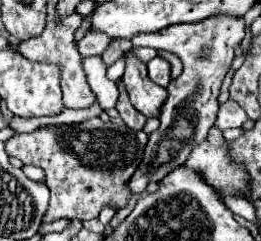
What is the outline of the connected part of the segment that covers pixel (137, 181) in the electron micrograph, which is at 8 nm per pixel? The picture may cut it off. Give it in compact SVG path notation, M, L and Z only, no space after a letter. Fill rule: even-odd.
M207 18L197 24L183 24L183 26L167 26L167 30L159 30L155 34L137 34L131 38L133 46L151 46L161 48L177 54L183 62L183 72L179 78L171 80L167 90L169 98L161 108L161 126L157 132L149 136L149 142L143 152L143 160L139 168L127 182L127 188L133 194L145 192L149 182L161 182L171 170L179 168L191 154L191 150L207 138L209 128L215 124L215 116L219 110L217 96L221 82L231 68L233 62L233 46L241 44L245 36L245 22L243 18Z

